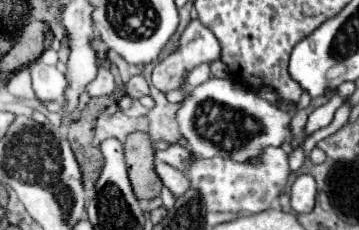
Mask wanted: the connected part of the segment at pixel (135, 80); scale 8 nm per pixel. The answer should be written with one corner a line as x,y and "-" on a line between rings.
142,75
132,77
132,79
128,81
126,89
128,89
128,95
130,95
132,99
140,99
142,95
150,95
150,85
146,83
146,79
144,79

